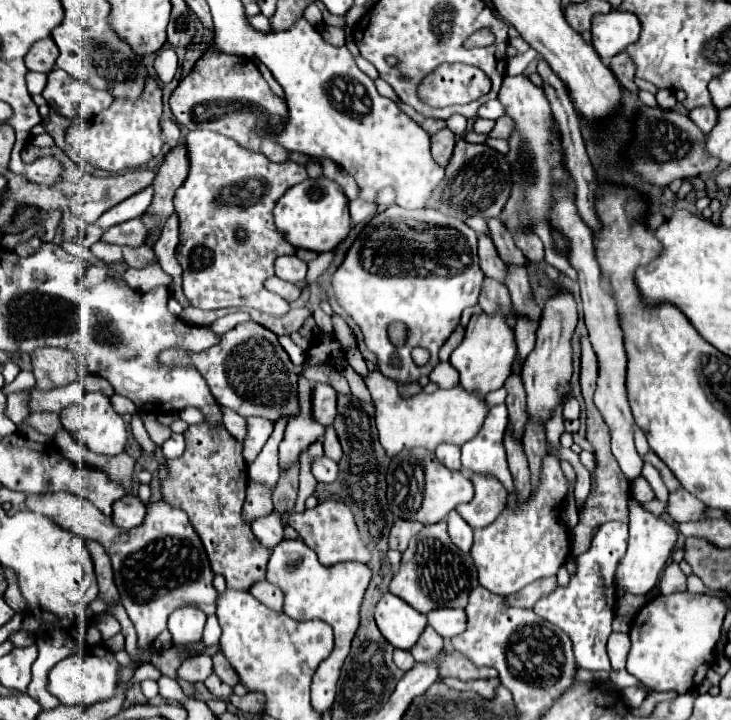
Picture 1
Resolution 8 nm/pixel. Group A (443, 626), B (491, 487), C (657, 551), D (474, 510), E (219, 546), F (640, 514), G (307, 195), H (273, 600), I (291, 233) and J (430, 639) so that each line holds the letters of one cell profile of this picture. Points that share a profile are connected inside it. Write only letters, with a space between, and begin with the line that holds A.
A
B D
C F
E
G I
H
J

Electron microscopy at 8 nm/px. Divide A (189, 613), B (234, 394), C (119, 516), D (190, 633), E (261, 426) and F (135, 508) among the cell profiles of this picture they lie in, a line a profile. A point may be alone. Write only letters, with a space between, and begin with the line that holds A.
A D
B
C F
E

